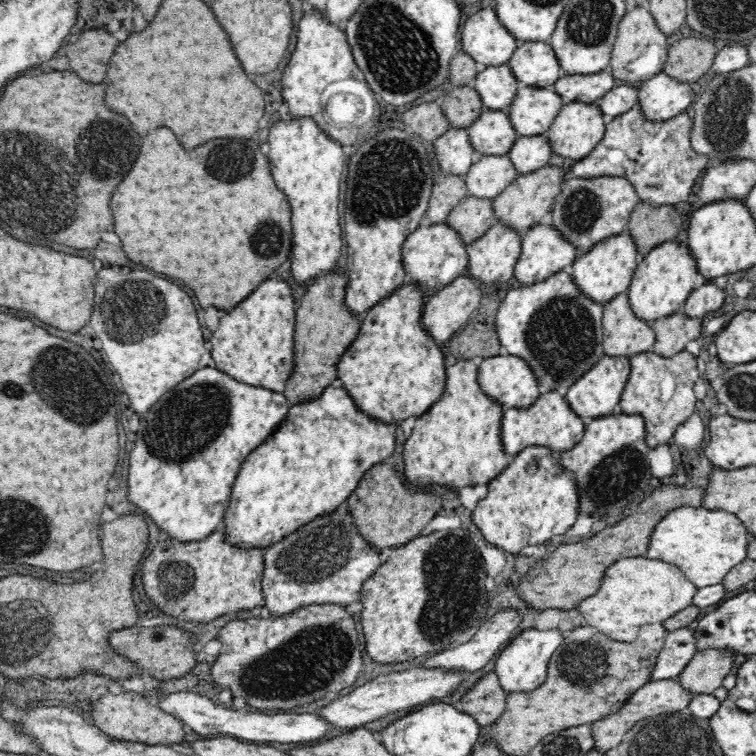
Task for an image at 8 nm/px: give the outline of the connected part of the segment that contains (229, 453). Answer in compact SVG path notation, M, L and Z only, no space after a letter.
M216 367L196 370L140 418L140 430L134 442L136 448L130 452L128 468L130 502L148 514L160 531L168 533L168 538L178 542L205 540L222 525L244 459L276 432L288 410L283 393L244 384Z

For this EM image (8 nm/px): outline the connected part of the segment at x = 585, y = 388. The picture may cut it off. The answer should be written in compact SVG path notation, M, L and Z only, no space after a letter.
M603 355L584 376L580 376L567 390L565 400L583 420L589 420L600 416L610 416L616 410L620 402L622 391L628 382L631 371L630 359L625 356Z

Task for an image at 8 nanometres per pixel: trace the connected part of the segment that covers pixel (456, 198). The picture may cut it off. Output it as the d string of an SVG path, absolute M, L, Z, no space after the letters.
M444 174L444 180L434 184L430 202L425 212L425 221L431 224L442 224L452 212L452 208L460 204L468 196L463 176Z

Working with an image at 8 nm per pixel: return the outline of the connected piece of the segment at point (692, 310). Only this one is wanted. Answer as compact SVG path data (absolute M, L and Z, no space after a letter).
M708 280L700 288L696 288L689 294L684 303L684 313L690 318L701 320L709 314L722 308L725 292L714 284L714 280Z

